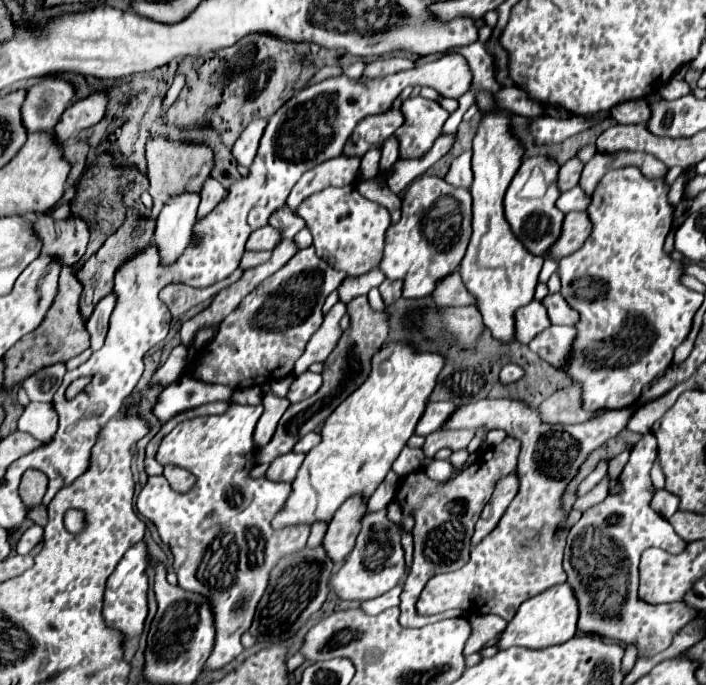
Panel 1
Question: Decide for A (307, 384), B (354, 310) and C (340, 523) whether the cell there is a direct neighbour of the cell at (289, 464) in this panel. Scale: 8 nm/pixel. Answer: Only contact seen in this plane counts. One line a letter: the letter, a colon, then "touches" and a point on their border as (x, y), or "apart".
A: apart
B: touches (280, 455)
C: apart

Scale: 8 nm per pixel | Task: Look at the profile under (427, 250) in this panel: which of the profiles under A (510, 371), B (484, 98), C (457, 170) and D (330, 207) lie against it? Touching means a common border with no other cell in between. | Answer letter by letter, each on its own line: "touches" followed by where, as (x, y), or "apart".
A: apart
B: touches (471, 228)
C: touches (454, 185)
D: touches (384, 246)

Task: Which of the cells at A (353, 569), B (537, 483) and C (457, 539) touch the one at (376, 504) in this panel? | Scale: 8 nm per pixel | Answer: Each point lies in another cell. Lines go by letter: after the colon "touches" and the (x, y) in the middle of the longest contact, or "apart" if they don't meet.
A: touches (377, 511)
B: apart
C: touches (397, 488)

